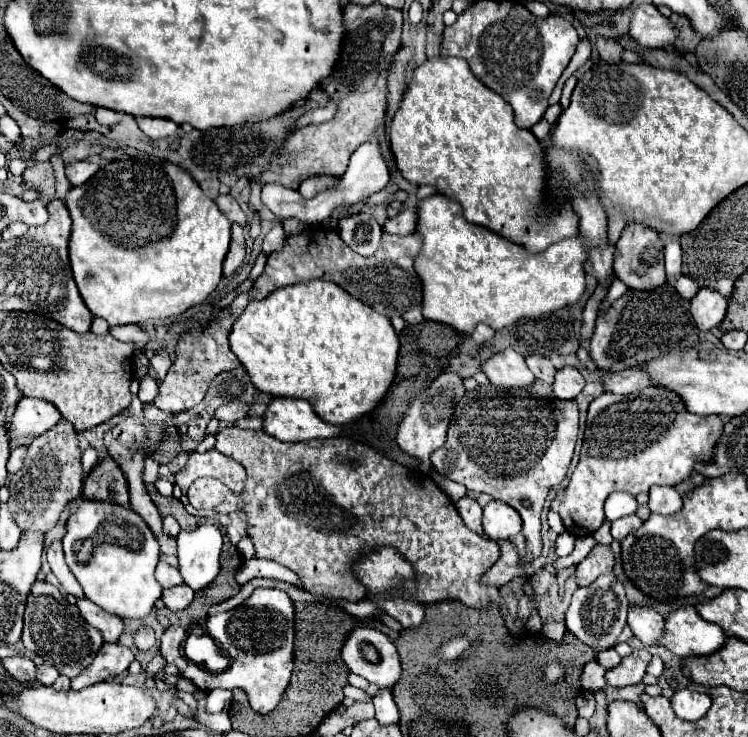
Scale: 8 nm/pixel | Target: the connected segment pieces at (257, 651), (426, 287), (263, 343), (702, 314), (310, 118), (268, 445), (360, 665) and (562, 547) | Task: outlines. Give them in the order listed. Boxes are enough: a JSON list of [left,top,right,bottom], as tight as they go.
[[162,589,294,713],[414,195,586,333],[230,279,400,427],[690,287,728,331],[296,101,338,129],[188,425,502,609],[342,627,402,687],[556,533,574,555]]

